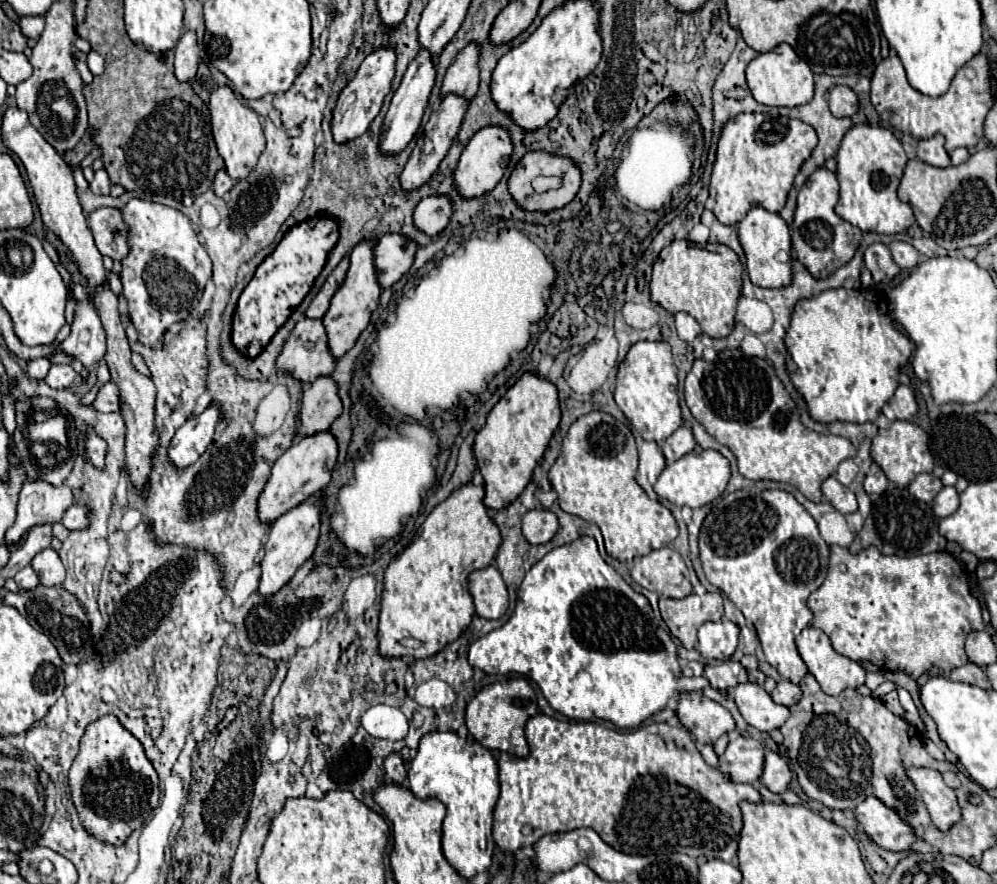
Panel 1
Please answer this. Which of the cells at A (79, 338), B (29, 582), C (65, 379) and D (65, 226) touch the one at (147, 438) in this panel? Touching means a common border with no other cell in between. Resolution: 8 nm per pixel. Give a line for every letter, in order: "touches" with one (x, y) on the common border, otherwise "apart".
A: touches (102, 326)
B: apart
C: apart
D: touches (96, 289)

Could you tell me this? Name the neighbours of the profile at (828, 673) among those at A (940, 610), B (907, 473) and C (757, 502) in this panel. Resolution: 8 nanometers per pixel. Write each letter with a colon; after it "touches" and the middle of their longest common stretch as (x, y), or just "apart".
A: touches (832, 645)
B: apart
C: touches (798, 649)

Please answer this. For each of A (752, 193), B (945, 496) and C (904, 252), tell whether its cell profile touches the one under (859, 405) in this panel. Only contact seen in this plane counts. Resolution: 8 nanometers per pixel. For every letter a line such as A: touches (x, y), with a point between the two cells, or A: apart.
A: apart
B: apart
C: apart

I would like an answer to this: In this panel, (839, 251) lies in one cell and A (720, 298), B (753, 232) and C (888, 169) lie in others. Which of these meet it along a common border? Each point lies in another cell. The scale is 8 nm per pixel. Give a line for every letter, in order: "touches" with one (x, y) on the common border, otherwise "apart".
A: apart
B: touches (791, 241)
C: touches (837, 202)

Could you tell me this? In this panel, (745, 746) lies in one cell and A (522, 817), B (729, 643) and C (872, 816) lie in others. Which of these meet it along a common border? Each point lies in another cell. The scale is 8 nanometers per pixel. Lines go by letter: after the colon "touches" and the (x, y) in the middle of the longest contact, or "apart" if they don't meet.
A: touches (734, 781)
B: apart
C: apart

